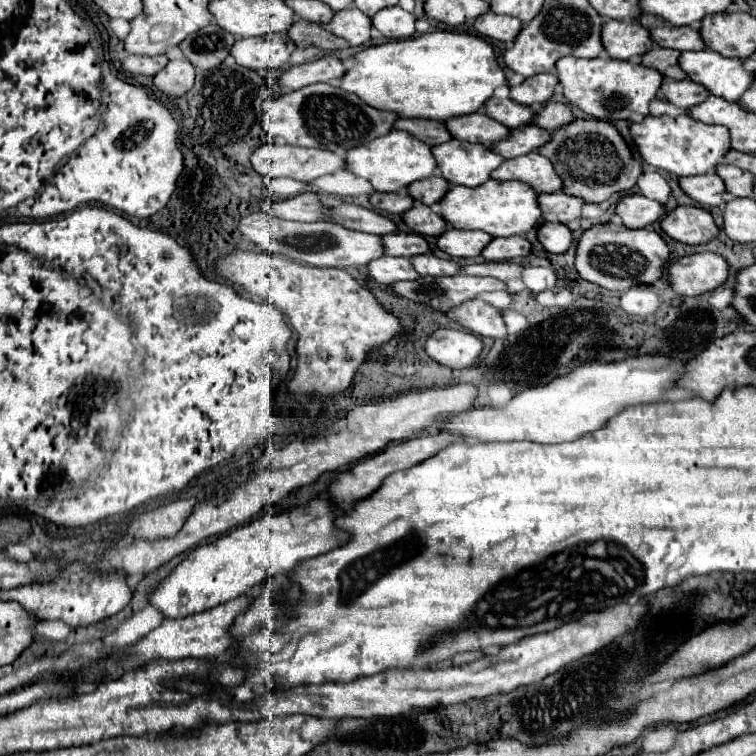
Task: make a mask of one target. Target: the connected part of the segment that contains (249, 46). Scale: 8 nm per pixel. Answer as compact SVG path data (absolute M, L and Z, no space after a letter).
M276 33L268 37L248 37L240 39L232 45L230 55L236 59L240 67L252 71L264 69L280 69L292 55L296 45L288 41L286 33Z

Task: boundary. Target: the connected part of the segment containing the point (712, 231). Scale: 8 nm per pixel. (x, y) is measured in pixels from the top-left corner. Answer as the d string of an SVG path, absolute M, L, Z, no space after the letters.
M678 205L660 221L660 227L670 239L686 245L708 243L718 235L712 215L696 205Z

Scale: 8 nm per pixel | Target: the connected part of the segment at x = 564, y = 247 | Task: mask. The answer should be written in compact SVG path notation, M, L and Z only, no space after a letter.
M542 223L536 231L538 241L550 253L566 253L572 245L572 233L562 223Z

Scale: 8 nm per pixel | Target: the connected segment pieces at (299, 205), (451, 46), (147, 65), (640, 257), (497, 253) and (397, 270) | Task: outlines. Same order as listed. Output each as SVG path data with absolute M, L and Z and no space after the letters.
M302 193L290 199L280 201L262 201L258 205L260 211L268 213L276 219L290 219L290 221L322 221L320 217L320 201L316 201L316 193Z
M434 31L358 51L354 65L342 77L340 89L358 95L374 109L392 111L398 117L446 121L480 111L500 85L506 85L504 71L484 39L468 33Z
M128 55L122 61L122 71L130 73L130 75L148 75L154 77L160 69L164 69L164 65L168 63L166 55L158 55L158 57L136 57L136 55Z
M602 223L586 229L576 245L574 267L578 275L610 291L628 291L638 285L652 285L662 275L662 265L668 261L670 251L664 239L652 229L628 229L624 225Z
M514 235L514 237L492 239L484 247L482 257L486 261L508 261L508 259L514 259L514 257L526 257L528 253L530 253L530 243L524 237Z
M388 255L370 261L368 275L380 285L390 285L392 281L406 281L406 279L412 281L412 277L418 277L418 273L412 269L412 263L408 259L388 257Z

